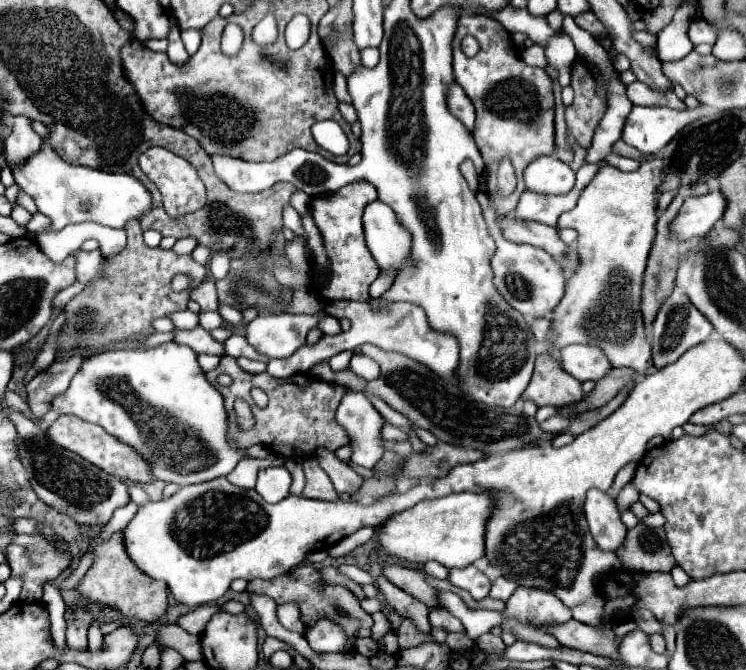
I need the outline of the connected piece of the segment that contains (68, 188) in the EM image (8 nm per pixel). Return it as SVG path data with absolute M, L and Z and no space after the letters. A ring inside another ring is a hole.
M42 146L42 150L28 160L28 164L14 168L16 184L34 198L38 212L50 218L52 230L62 230L66 224L76 222L98 222L110 228L124 228L130 218L142 218L148 212L152 198L140 180L126 174L110 174L104 170L94 170L86 166L72 166L50 148Z

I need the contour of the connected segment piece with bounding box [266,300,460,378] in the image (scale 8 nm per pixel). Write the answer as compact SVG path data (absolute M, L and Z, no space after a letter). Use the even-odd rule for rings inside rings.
M338 300L338 302L330 302L324 310L326 310L326 314L348 318L352 322L352 328L348 332L340 332L334 336L324 334L314 346L304 344L288 360L270 360L268 370L266 370L270 376L288 378L296 372L308 372L314 364L318 364L322 360L330 360L334 354L338 354L342 350L358 350L362 344L374 344L384 350L406 354L412 360L432 368L432 372L440 372L440 376L454 376L458 352L460 352L456 338L448 336L448 334L434 332L426 324L428 320L426 320L424 310L420 306L410 304L410 302L396 302L396 304L388 306L384 312L376 312L376 310L372 310L372 306L368 302L350 302L350 300L342 302L342 300Z

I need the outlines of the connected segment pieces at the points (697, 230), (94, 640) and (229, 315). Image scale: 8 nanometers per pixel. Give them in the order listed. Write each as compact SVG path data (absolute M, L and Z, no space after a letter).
M710 190L704 196L688 198L672 222L672 232L678 236L678 240L708 234L722 218L726 204L728 202L720 190Z
M95 620L94 624L90 626L90 630L88 630L88 648L92 648L92 650L96 650L96 648L100 648L100 644L102 644L102 630L100 630L100 624L104 624L106 620Z
M218 304L218 314L226 320L226 322L230 322L230 324L240 324L242 322L242 312L238 310L238 308L234 308L234 306L228 306L228 304Z

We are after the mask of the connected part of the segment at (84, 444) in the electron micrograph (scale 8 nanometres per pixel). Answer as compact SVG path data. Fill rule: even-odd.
M60 416L48 430L50 440L54 440L54 444L60 444L62 448L70 448L72 452L76 452L78 456L82 456L84 460L92 462L94 466L102 468L104 472L118 476L122 480L134 480L134 482L152 482L152 472L148 462L144 460L144 456L140 452L136 452L136 448L120 442L118 438L110 436L104 428L84 422L76 416Z

